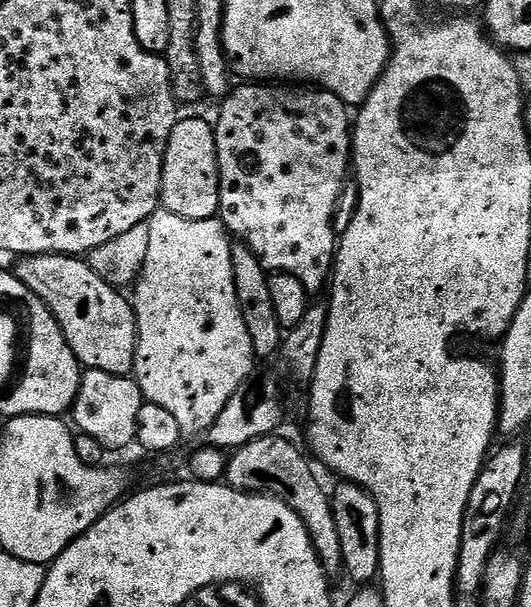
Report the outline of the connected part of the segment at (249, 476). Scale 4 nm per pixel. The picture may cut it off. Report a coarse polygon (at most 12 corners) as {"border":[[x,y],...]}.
{"border":[[283,435],[230,454],[225,481],[284,501],[328,578],[341,535],[312,462]]}

